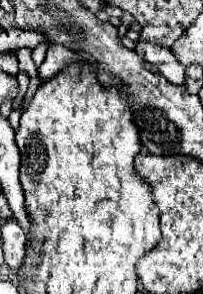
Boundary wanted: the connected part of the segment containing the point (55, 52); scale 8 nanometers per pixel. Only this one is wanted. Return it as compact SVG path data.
M50 44L48 52L46 52L46 60L44 64L38 68L38 80L40 84L44 84L46 80L54 78L56 74L64 72L70 64L82 64L82 58L78 58L72 50L68 50L66 46L58 46L58 44Z

